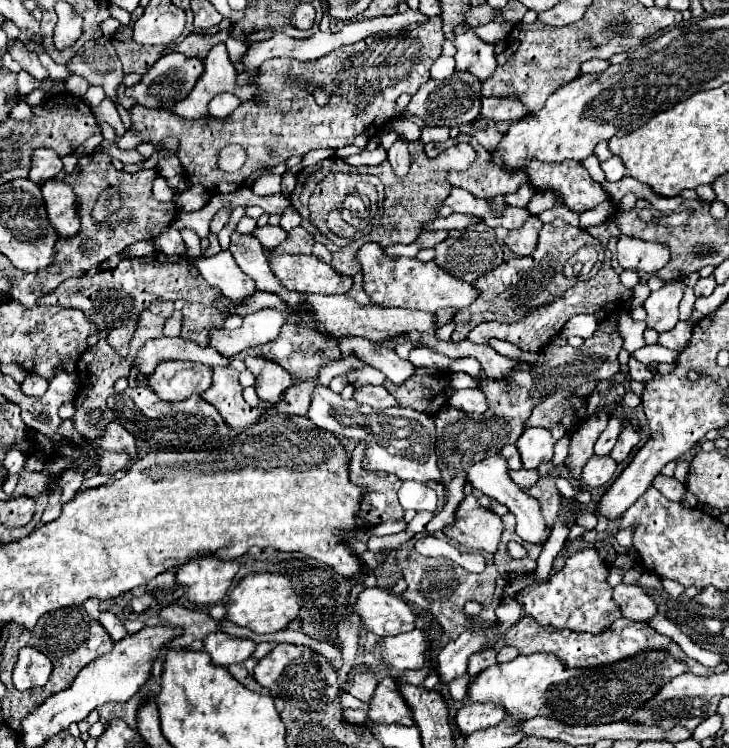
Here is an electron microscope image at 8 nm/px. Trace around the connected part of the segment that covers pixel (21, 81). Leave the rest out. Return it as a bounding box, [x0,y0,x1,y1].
[18,71,44,93]

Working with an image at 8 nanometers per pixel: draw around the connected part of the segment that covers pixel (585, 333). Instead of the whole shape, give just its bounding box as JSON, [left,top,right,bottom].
[561,315,598,339]

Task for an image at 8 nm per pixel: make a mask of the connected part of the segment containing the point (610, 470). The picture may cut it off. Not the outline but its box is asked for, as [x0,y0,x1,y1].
[582,457,616,487]

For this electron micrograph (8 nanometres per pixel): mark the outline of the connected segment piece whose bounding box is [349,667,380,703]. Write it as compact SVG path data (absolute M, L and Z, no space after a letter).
M360 667L356 671L358 673L354 675L354 683L349 689L349 693L356 697L356 699L369 703L380 680L374 673L362 673Z

